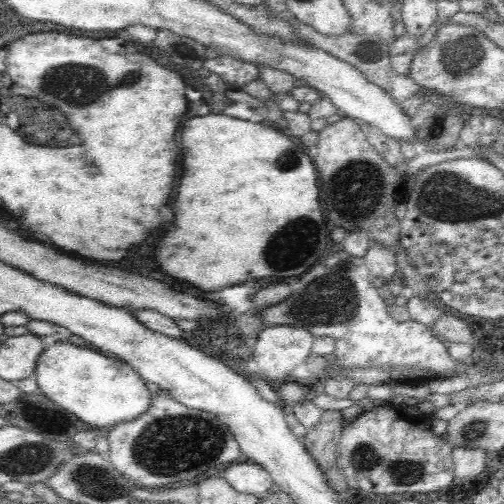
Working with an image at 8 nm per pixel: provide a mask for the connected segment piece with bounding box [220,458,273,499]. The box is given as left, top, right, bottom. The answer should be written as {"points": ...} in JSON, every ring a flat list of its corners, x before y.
{"points":[[240,458,237,462,238,464,225,468,220,475,236,492,251,494,262,499,266,492,270,492,273,484,269,472,256,463,248,461,246,464,247,461,244,458]]}

